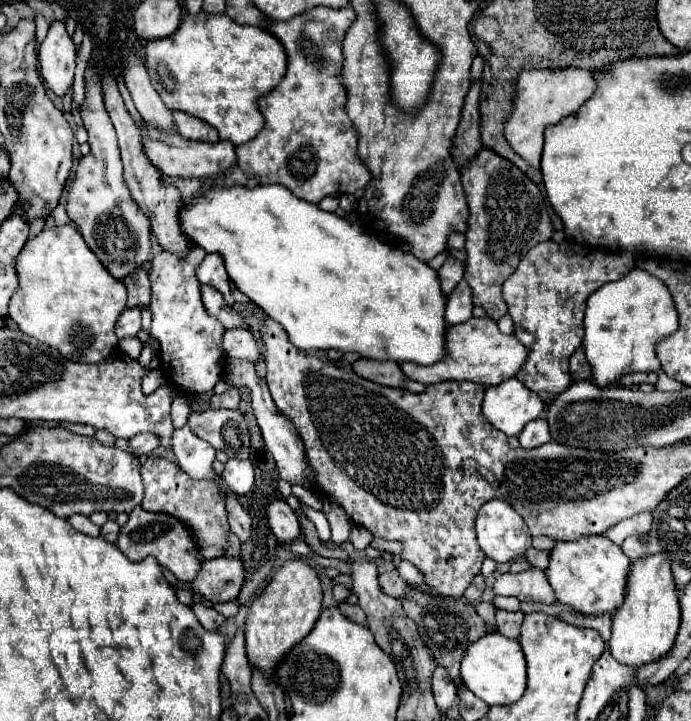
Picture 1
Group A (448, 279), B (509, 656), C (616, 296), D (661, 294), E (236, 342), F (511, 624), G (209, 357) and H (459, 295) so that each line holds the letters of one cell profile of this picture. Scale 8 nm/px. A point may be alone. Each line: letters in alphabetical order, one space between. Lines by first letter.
A
B
C D
E
F
G
H

